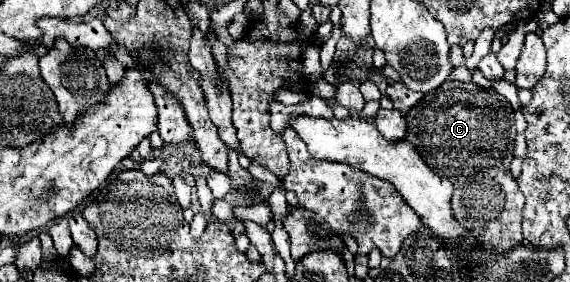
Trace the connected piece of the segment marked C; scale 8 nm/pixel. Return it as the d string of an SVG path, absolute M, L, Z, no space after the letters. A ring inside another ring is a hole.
M446 81L438 91L426 93L426 97L412 107L412 111L406 115L410 137L408 141L418 149L422 159L438 173L446 175L454 183L454 197L452 197L452 209L456 219L470 231L470 237L464 239L464 245L478 241L488 251L508 251L516 245L520 245L522 239L522 207L524 207L524 195L518 189L516 179L510 173L510 161L514 159L514 109L502 95L498 95L494 89L482 89L478 85L460 83L460 81Z

